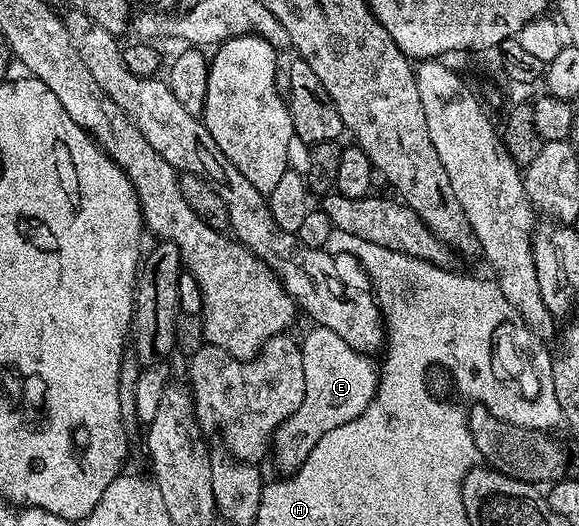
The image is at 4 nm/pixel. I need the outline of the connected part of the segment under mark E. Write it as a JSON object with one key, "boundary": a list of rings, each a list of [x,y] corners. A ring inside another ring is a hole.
{"boundary":[[[313,327],[305,338],[300,338],[299,344],[305,376],[303,403],[299,403],[299,411],[288,417],[271,438],[272,444],[277,444],[277,465],[289,469],[285,471],[296,471],[327,431],[363,415],[377,395],[379,380],[374,358],[347,347],[335,331]]]}

